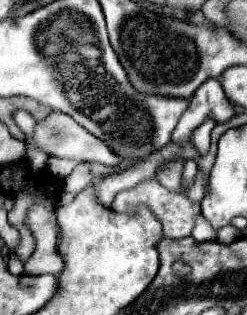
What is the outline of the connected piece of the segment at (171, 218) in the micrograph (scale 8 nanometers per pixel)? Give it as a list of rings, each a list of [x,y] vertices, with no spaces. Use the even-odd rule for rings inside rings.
[[[150,179],[150,181],[144,181],[132,189],[126,189],[126,191],[120,191],[114,199],[114,203],[110,205],[112,211],[116,213],[132,213],[136,207],[140,205],[146,205],[154,215],[156,219],[162,223],[162,233],[164,237],[168,239],[182,239],[182,237],[188,237],[192,227],[194,227],[194,217],[198,215],[200,211],[200,205],[192,203],[188,197],[186,197],[186,189],[182,189],[180,193],[172,193],[168,191],[166,187],[162,187],[156,179]]]

